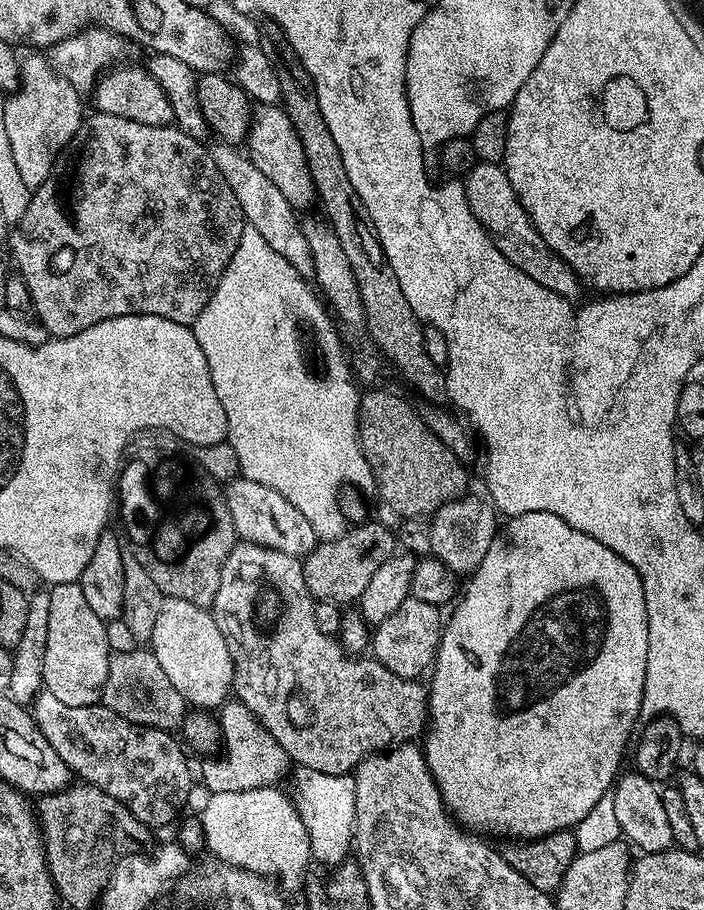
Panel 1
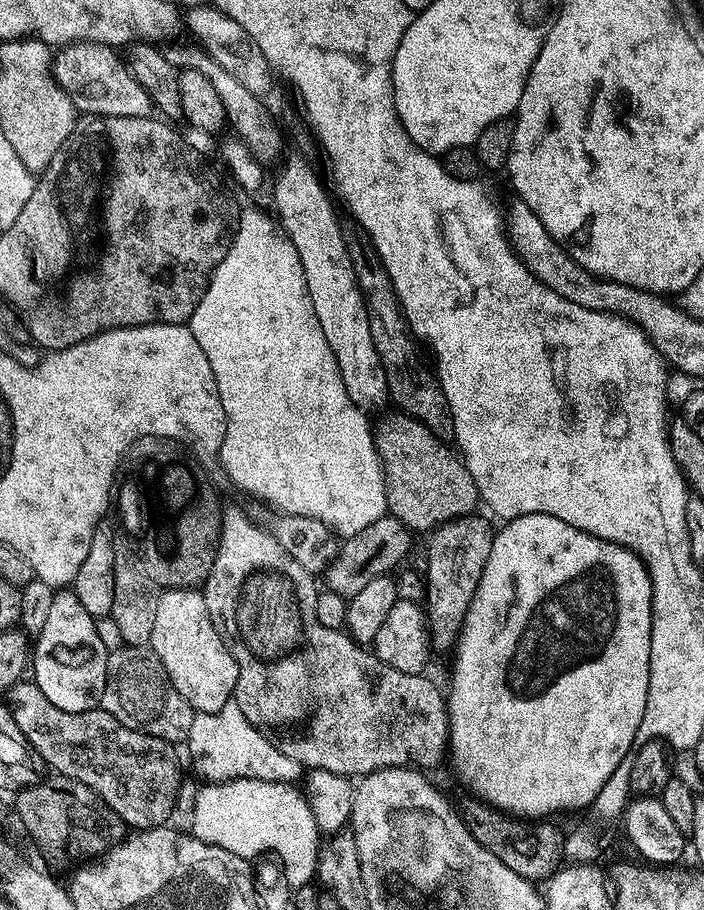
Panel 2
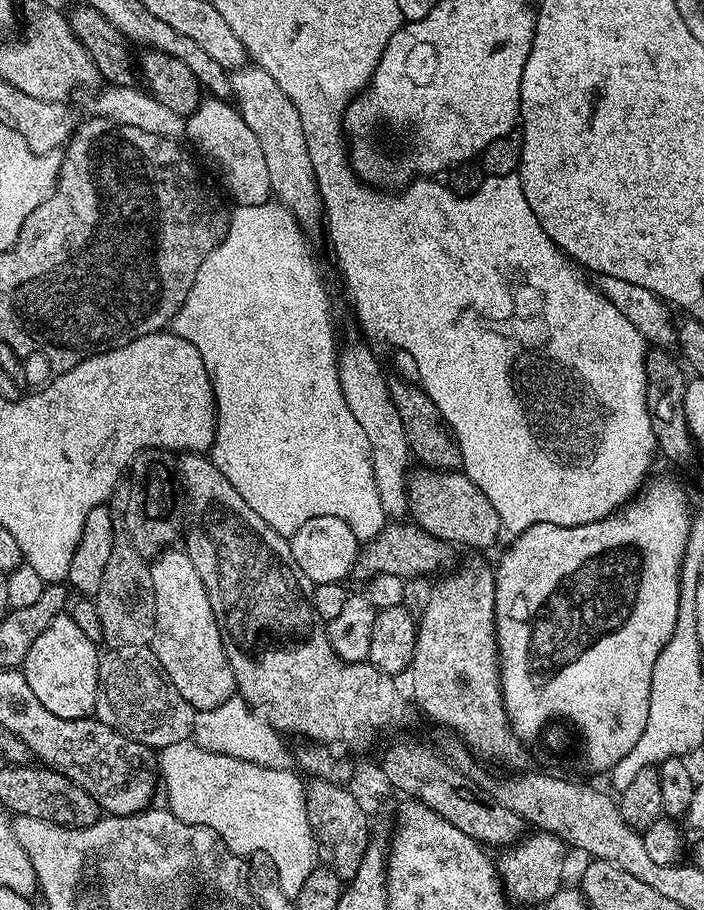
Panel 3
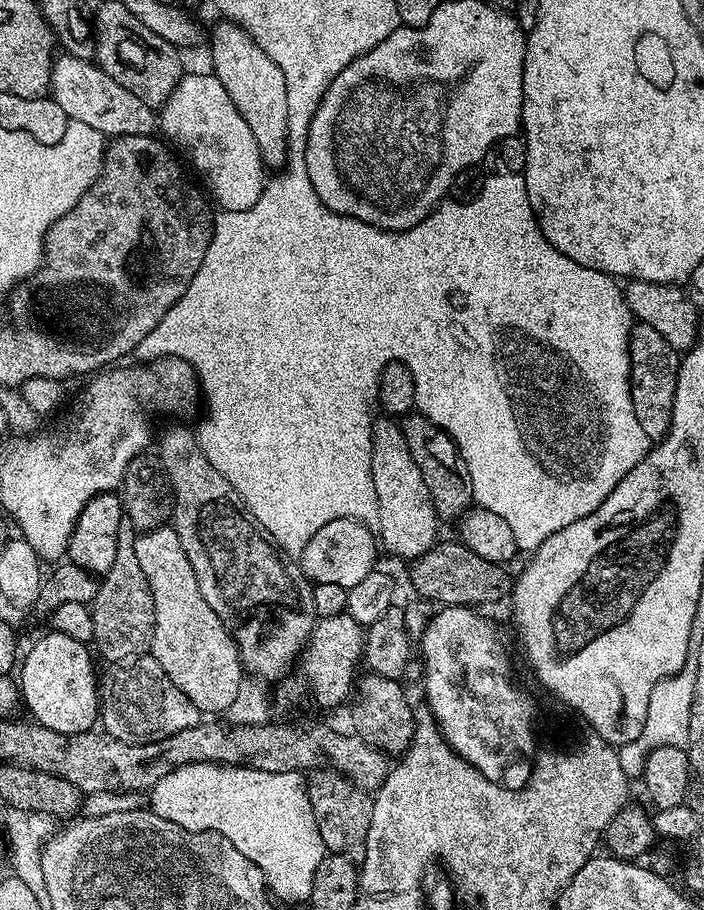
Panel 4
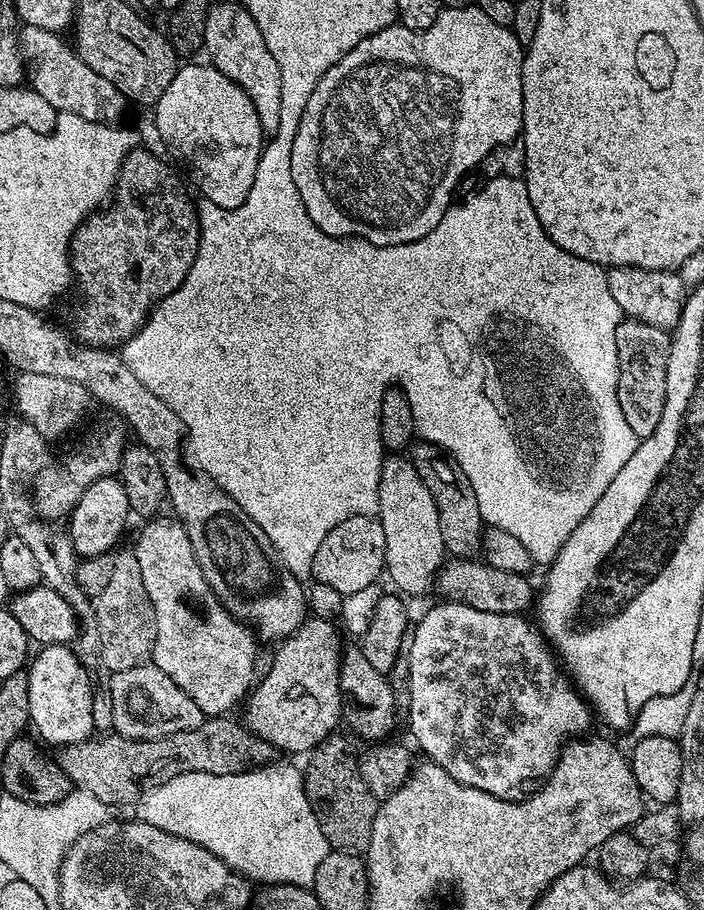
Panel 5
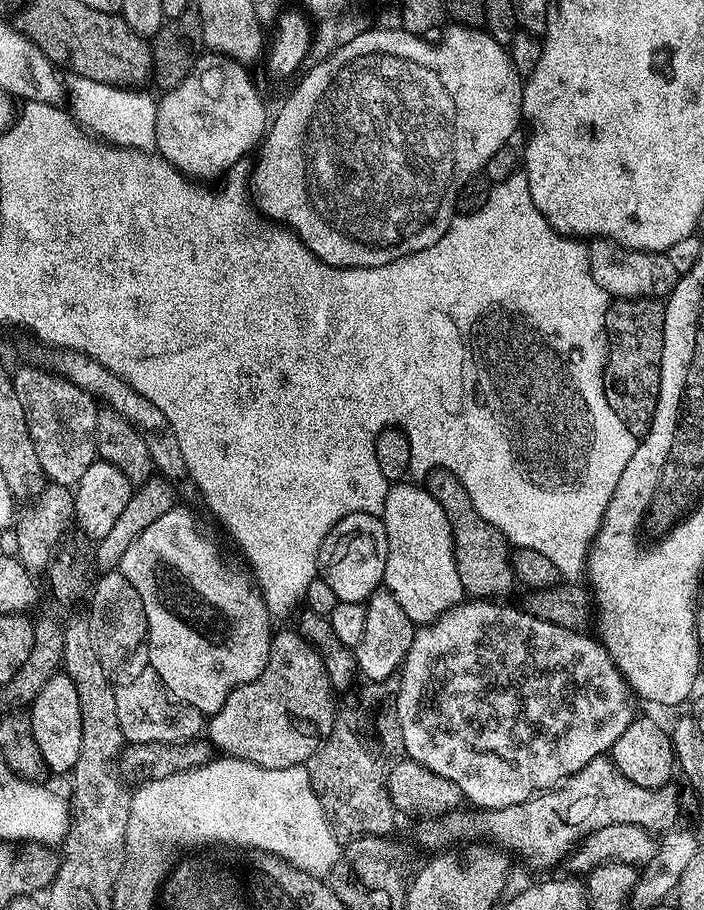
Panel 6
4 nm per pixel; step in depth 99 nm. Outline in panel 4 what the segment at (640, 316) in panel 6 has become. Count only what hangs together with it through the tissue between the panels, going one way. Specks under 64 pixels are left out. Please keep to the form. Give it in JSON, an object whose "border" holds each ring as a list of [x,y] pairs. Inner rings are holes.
{"border":[[[639,322],[633,323],[632,331],[628,333],[628,357],[630,358],[630,398],[634,402],[634,418],[638,418],[638,426],[646,430],[646,434],[653,441],[663,440],[672,425],[672,411],[674,410],[674,394],[676,393],[676,375],[680,369],[681,353],[676,351],[654,326],[646,326]]]}

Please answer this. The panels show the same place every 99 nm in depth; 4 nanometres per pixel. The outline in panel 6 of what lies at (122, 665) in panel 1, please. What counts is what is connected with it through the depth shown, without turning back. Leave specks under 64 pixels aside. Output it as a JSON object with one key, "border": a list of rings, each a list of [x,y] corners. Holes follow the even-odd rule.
{"border":[[[152,667],[142,670],[130,681],[121,683],[115,689],[115,705],[118,706],[118,721],[122,728],[122,734],[128,744],[180,744],[183,740],[195,740],[205,731],[206,717],[194,706],[183,704],[165,688],[164,683],[158,678],[158,674]]]}

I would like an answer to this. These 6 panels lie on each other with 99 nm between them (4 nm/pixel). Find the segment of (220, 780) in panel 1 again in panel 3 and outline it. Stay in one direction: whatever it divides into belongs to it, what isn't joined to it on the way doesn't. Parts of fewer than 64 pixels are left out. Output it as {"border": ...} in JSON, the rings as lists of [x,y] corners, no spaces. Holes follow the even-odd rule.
{"border":[[[234,694],[220,707],[210,710],[198,710],[195,714],[192,738],[200,748],[208,752],[254,762],[268,769],[286,769],[295,767],[293,751],[282,742],[283,737],[275,728],[269,726],[259,715],[253,712],[242,697]]]}

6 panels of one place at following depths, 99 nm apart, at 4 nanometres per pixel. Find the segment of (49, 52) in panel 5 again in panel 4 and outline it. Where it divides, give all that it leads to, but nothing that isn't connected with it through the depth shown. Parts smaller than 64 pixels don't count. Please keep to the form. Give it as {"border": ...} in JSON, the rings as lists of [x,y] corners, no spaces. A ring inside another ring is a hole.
{"border":[[[60,54],[52,62],[52,83],[50,98],[62,106],[69,120],[94,126],[105,138],[118,136],[150,136],[157,131],[158,116],[142,98],[134,98],[126,86],[118,86],[110,74],[106,74],[100,65],[92,60],[74,58]]]}

